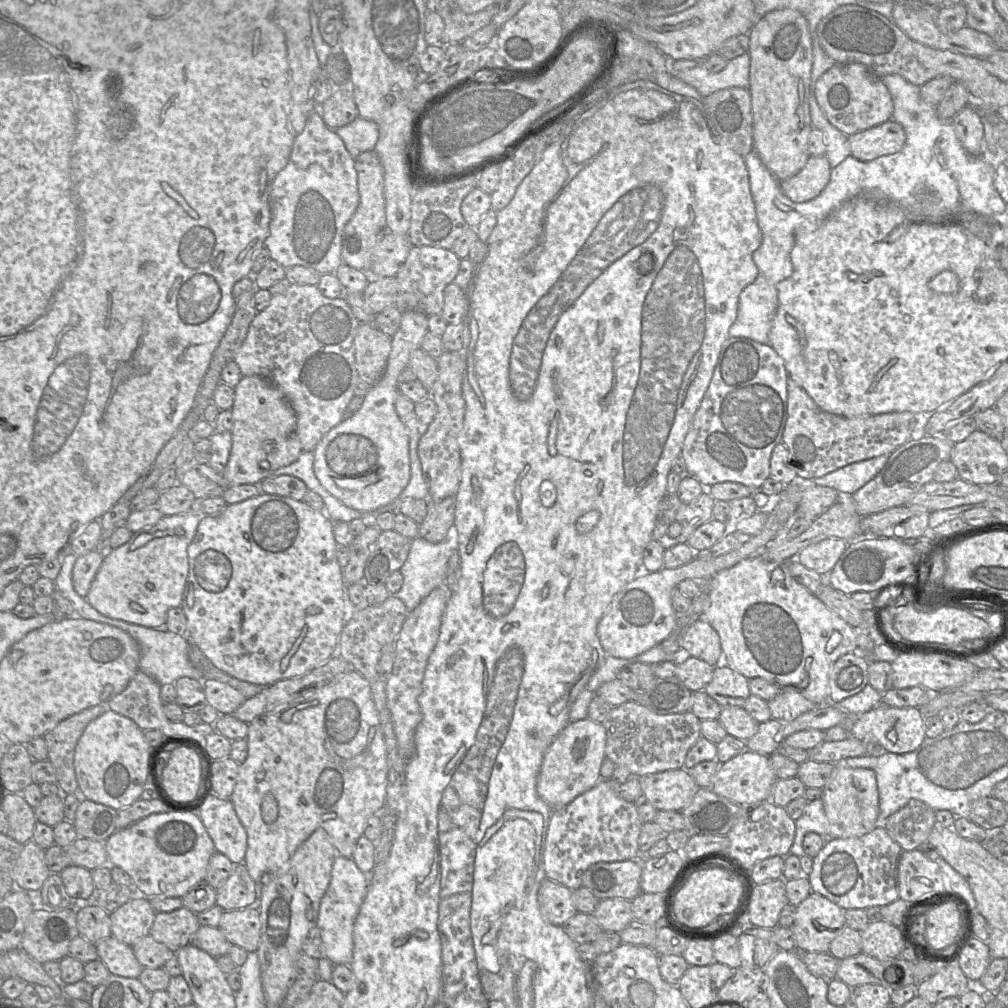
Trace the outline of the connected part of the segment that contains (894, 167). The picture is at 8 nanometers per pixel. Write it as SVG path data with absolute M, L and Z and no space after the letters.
M897 74L881 78L893 99L892 119L902 125L906 132L906 144L901 151L867 162L848 156L832 169L830 182L823 192L803 203L793 202L785 195L779 182L754 150L745 158L762 242L753 253L759 274L739 296L737 318L729 329L730 337L749 338L770 345L772 317L778 305L776 285L793 273L791 250L797 234L817 230L850 200L894 202L905 209L911 220L928 224L947 222L965 213L991 216L1006 211L1007 204L994 186L995 165L983 156L971 156L963 148L952 121L943 121L938 117L937 106L922 100L919 86Z

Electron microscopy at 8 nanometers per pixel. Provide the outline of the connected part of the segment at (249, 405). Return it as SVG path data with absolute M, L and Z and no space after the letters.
M242 376L234 391L232 448L224 478L228 486L258 485L275 470L292 464L303 452L296 434L296 413L283 392L263 377Z

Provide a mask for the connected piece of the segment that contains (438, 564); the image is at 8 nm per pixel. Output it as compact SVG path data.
M455 527L451 528L451 536L440 543L430 543L420 536L411 541L409 555L400 568L403 585L395 594L405 604L408 612L413 611L435 588L446 585L448 561L454 551L458 551Z

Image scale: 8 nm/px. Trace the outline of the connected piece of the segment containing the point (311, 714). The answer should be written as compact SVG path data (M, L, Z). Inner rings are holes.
M354 669L339 675L324 686L288 704L282 705L255 718L248 723L246 740L248 742L248 755L245 761L239 765L236 784L230 800L247 833L247 850L243 864L258 886L260 899L262 881L266 879L266 877L269 877L270 874L280 873L282 869L287 868L296 850L317 828L323 828L328 833L336 848L337 854L346 858L352 858L356 842L358 838L363 835L368 818L373 814L380 814L385 805L388 770L387 751L370 684ZM268 793L271 793L275 797L279 805L278 817L271 824L265 823L261 815L262 800Z

